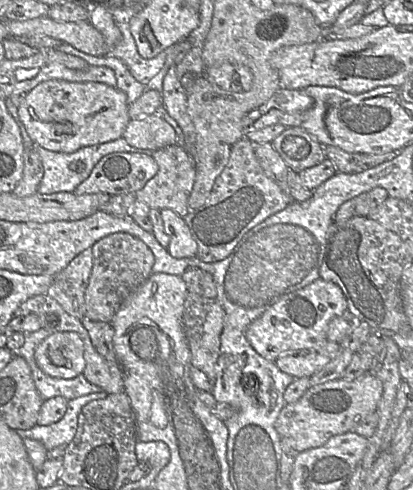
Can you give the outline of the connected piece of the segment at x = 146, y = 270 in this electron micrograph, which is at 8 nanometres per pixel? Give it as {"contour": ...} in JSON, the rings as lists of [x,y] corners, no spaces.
{"contour":[[[112,233],[98,240],[91,248],[93,266],[85,290],[85,317],[94,322],[111,323],[124,300],[152,274],[155,257],[137,237]]]}

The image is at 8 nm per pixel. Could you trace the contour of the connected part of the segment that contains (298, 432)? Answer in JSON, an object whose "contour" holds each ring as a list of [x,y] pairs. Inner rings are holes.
{"contour":[[[373,373],[361,378],[339,378],[311,386],[297,401],[286,404],[275,422],[275,429],[298,452],[323,446],[331,437],[354,428],[368,415],[377,411],[383,384]]]}

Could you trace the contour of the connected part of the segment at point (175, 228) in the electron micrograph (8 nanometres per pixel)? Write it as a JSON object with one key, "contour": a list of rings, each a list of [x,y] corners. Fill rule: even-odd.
{"contour":[[[171,209],[160,210],[164,231],[170,241],[168,253],[174,258],[189,258],[197,256],[198,246],[193,239],[184,218]]]}

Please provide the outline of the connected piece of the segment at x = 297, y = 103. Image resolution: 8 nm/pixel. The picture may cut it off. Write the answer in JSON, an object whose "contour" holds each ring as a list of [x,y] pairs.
{"contour":[[[279,88],[262,105],[251,110],[243,119],[246,131],[274,124],[301,126],[304,113],[314,105],[314,99],[304,89]]]}

